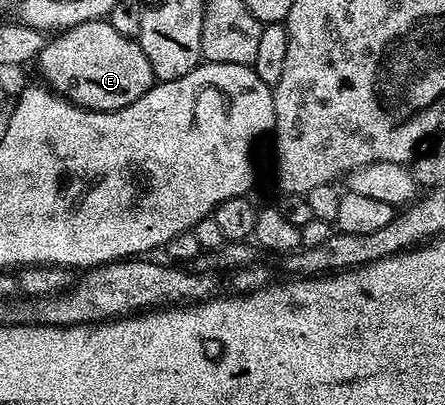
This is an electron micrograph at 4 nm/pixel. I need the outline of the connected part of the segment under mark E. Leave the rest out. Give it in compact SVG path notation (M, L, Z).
M103 19L87 21L87 25L75 25L75 29L54 34L37 54L36 67L45 78L42 79L44 86L88 111L123 109L143 97L155 82L151 61L147 61L147 53L143 53L140 42L115 33Z

